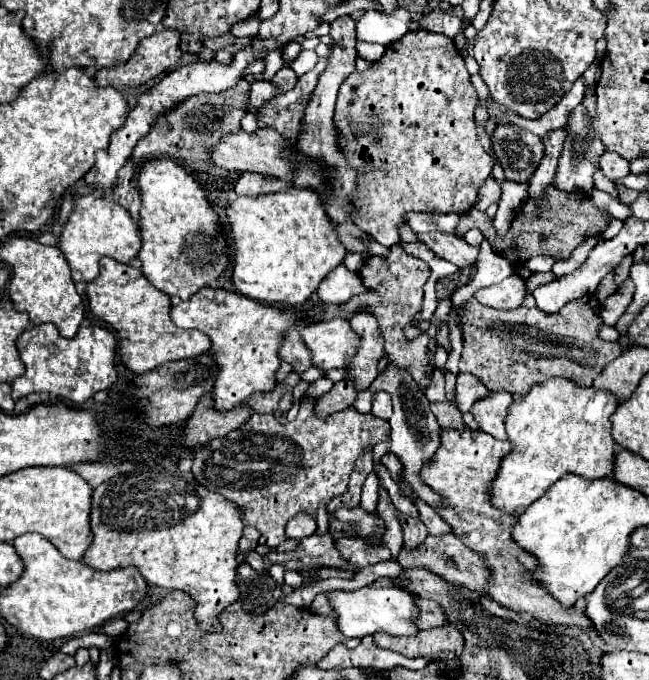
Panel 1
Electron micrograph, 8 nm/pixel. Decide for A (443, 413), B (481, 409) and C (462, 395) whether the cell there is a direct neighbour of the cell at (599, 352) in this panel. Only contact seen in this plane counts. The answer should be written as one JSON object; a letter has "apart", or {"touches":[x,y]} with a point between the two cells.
{"A":"apart","B":{"touches":[503,390]},"C":{"touches":[478,378]}}

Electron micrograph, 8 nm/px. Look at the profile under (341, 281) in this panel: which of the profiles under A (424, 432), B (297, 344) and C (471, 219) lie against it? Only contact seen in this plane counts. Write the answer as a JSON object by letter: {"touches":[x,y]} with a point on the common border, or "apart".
{"A":"apart","B":"apart","C":"apart"}

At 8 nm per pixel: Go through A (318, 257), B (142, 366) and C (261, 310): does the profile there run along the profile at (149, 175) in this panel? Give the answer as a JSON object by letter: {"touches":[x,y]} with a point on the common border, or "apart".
{"A":{"touches":[231,274]},"B":{"touches":[153,285]},"C":{"touches":[207,287]}}

